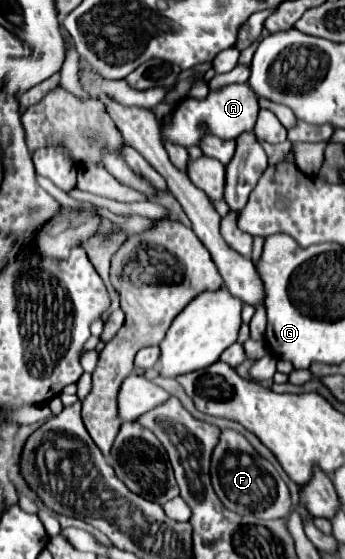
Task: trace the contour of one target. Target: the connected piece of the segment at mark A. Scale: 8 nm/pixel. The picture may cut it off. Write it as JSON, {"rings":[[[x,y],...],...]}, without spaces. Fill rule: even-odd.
{"rings":[[[228,84],[218,90],[212,90],[204,100],[196,98],[184,98],[174,108],[174,120],[168,126],[162,126],[162,136],[166,140],[172,140],[180,146],[196,146],[202,138],[202,130],[198,130],[200,122],[206,122],[210,128],[210,134],[222,136],[222,138],[238,138],[244,132],[250,132],[256,124],[258,116],[258,96],[248,88],[248,84]]]}

